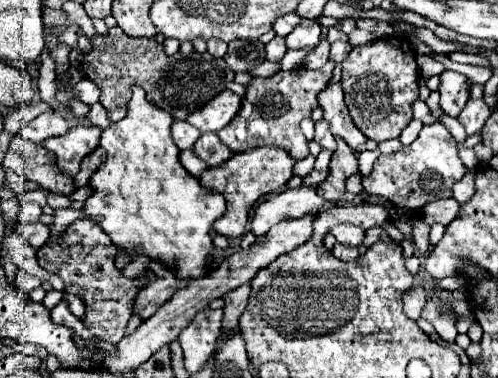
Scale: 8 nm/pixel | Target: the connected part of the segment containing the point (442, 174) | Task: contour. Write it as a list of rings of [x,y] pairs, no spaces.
[[[443,123],[425,125],[411,145],[405,145],[393,155],[381,155],[375,161],[373,171],[363,177],[363,193],[359,197],[365,201],[367,195],[379,195],[385,197],[391,205],[419,215],[427,203],[451,197],[451,185],[457,183],[465,173],[467,169],[457,155],[455,139],[447,127]]]

